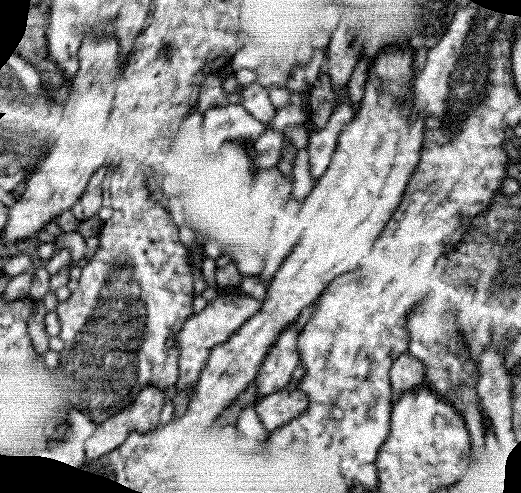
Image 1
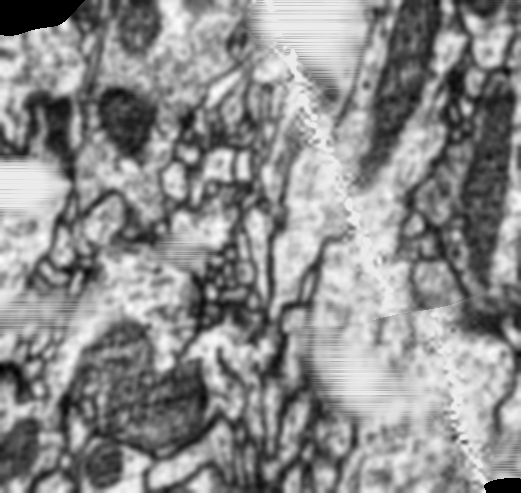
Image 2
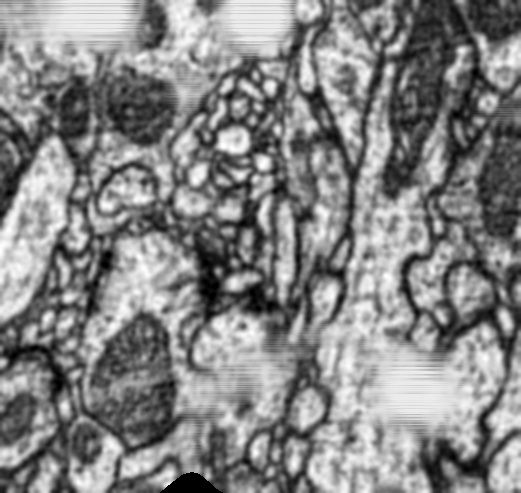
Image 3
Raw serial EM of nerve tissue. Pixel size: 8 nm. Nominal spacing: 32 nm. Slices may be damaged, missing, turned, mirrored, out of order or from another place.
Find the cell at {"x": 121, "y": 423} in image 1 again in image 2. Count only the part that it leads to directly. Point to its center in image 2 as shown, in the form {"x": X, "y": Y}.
{"x": 216, "y": 449}

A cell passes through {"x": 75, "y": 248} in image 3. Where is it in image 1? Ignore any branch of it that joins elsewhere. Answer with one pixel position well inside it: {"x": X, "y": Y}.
{"x": 92, "y": 200}

